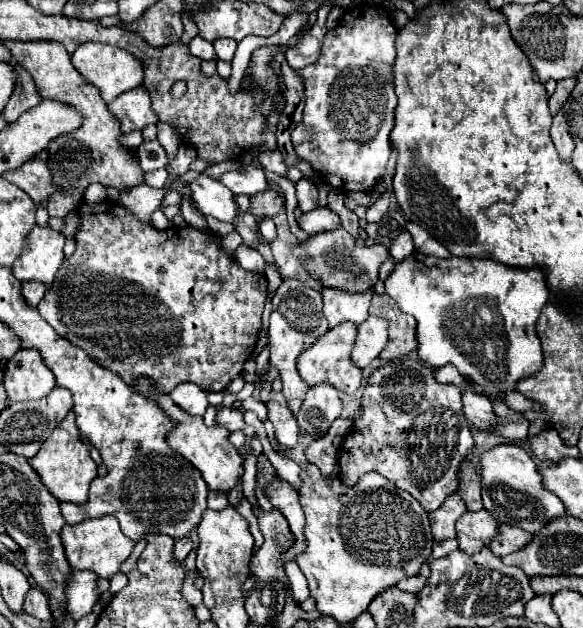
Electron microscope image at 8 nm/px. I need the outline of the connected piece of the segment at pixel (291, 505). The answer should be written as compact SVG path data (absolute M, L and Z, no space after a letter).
M276 478L268 486L268 498L270 498L272 506L284 510L284 516L288 518L290 530L296 536L296 542L294 542L292 550L287 550L283 555L284 562L291 561L296 556L304 554L306 549L306 538L304 538L306 518L304 518L304 510L302 510L302 504L300 504L300 496L298 496L298 492L286 480Z

